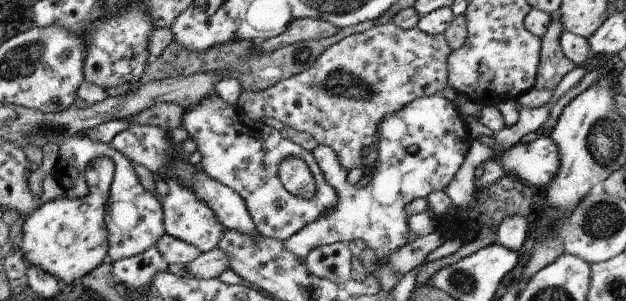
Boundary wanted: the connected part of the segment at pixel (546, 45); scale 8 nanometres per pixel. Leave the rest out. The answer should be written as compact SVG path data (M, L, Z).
M559 17L551 21L546 34L541 37L541 52L539 53L539 68L534 88L554 91L562 78L575 68L562 51L559 37L564 31Z

